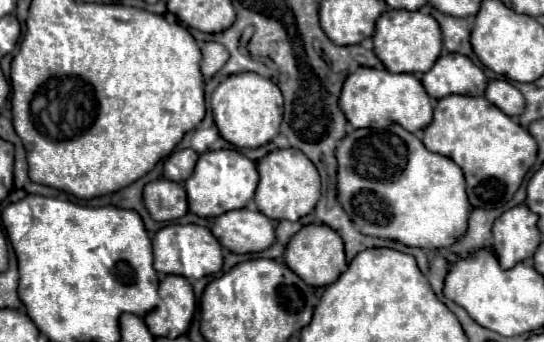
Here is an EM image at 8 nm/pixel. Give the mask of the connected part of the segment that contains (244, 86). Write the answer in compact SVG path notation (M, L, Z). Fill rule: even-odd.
M241 72L229 76L215 88L211 96L211 108L221 138L237 148L259 148L279 132L283 116L283 96L277 84L273 84L271 80L255 72Z

